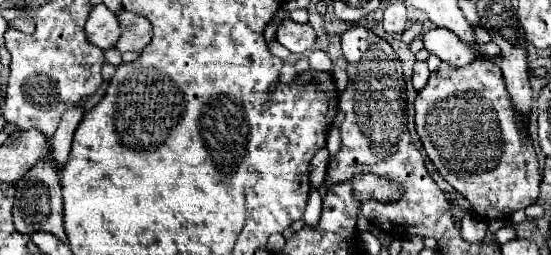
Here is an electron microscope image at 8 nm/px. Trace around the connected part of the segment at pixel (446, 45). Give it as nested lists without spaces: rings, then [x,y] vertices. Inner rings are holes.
[[[432,28],[424,34],[424,48],[430,54],[436,54],[440,60],[448,62],[454,68],[466,66],[478,58],[480,52],[488,56],[498,56],[498,46],[480,44],[480,42],[462,42],[448,28]]]

